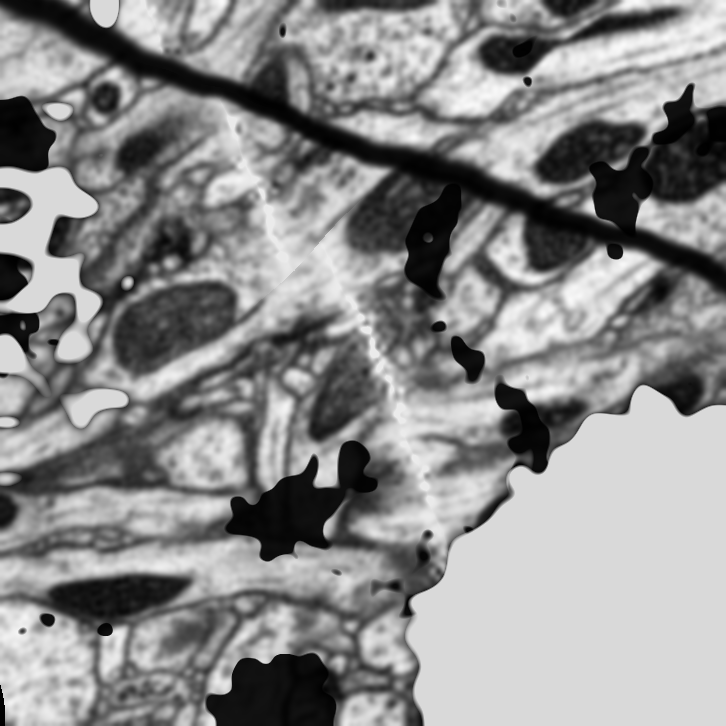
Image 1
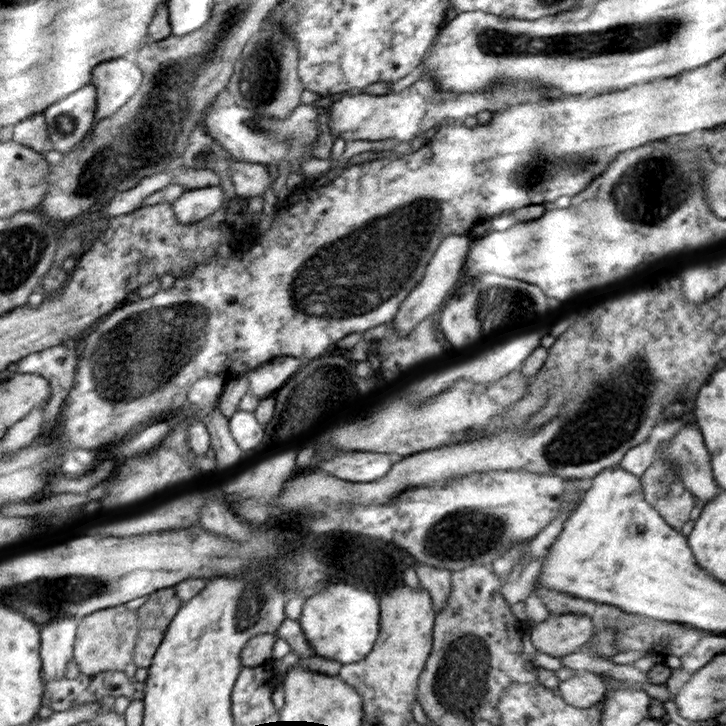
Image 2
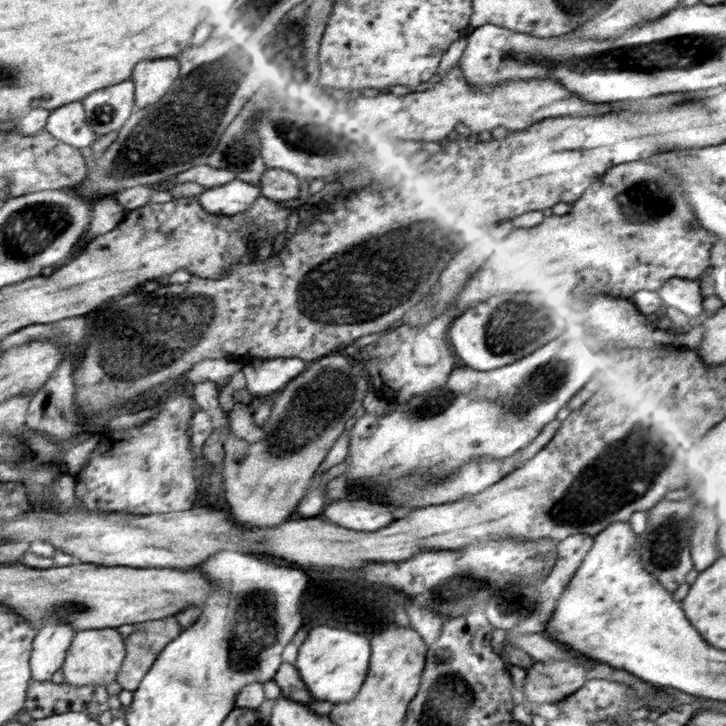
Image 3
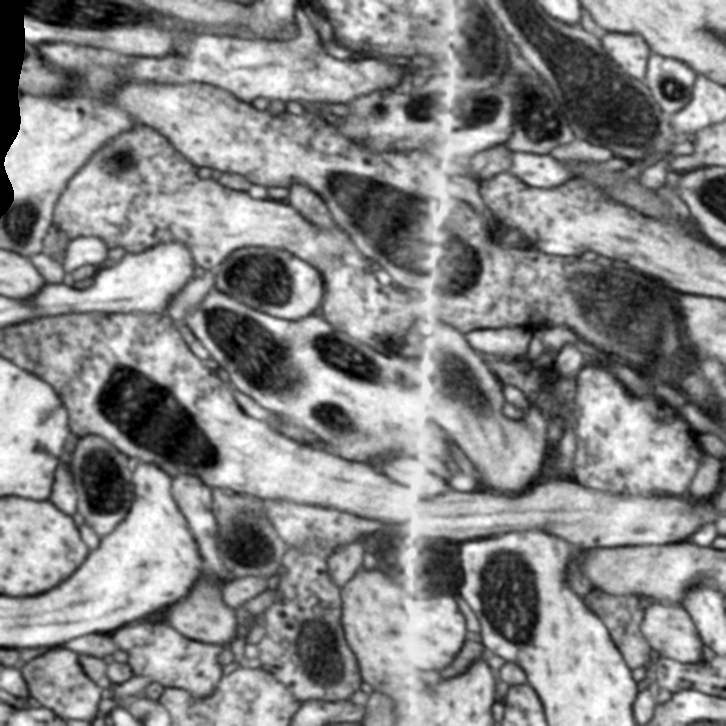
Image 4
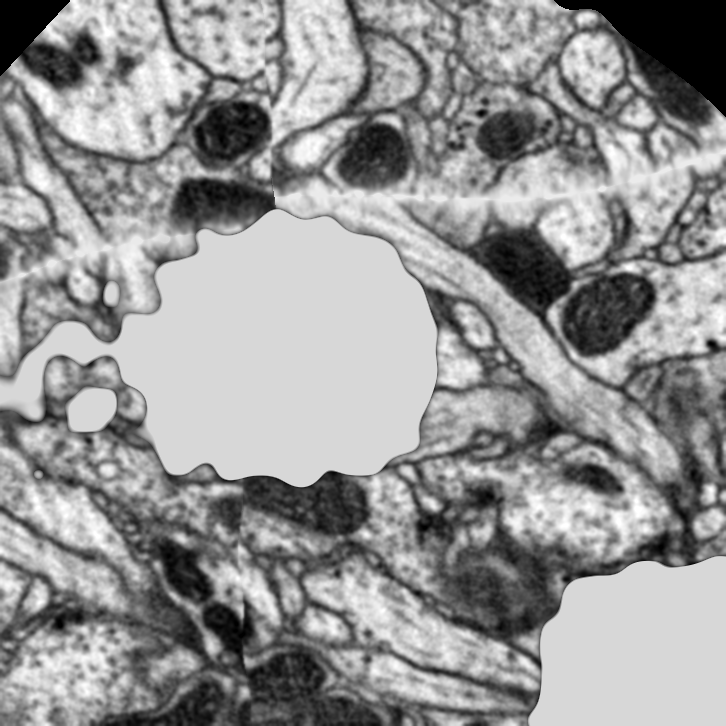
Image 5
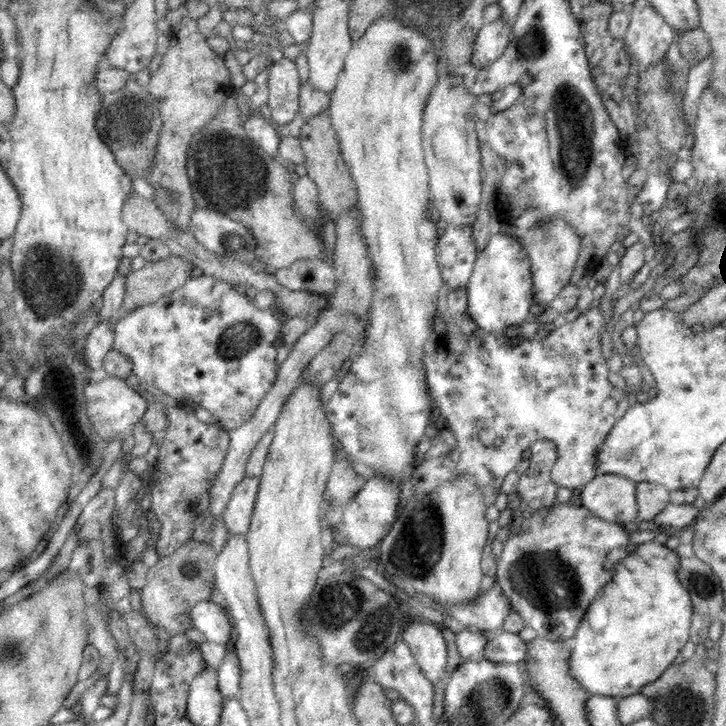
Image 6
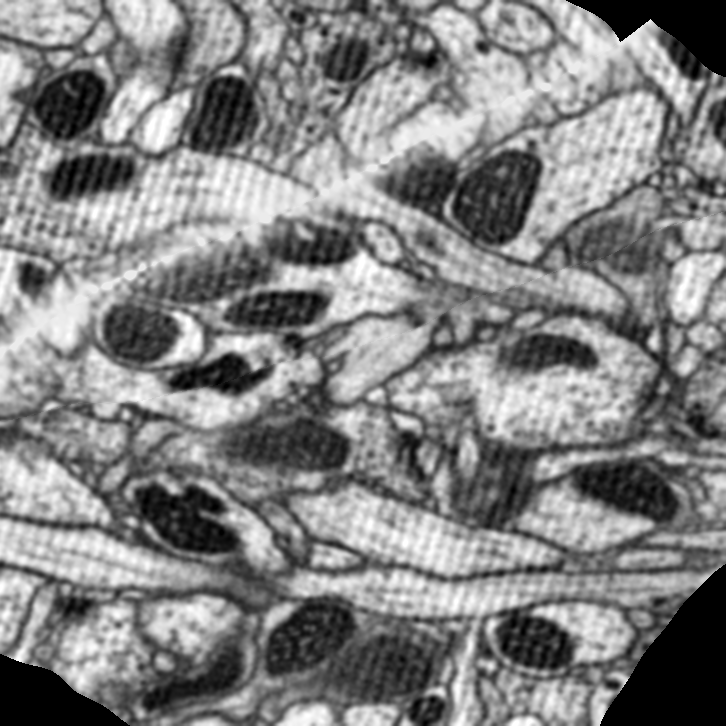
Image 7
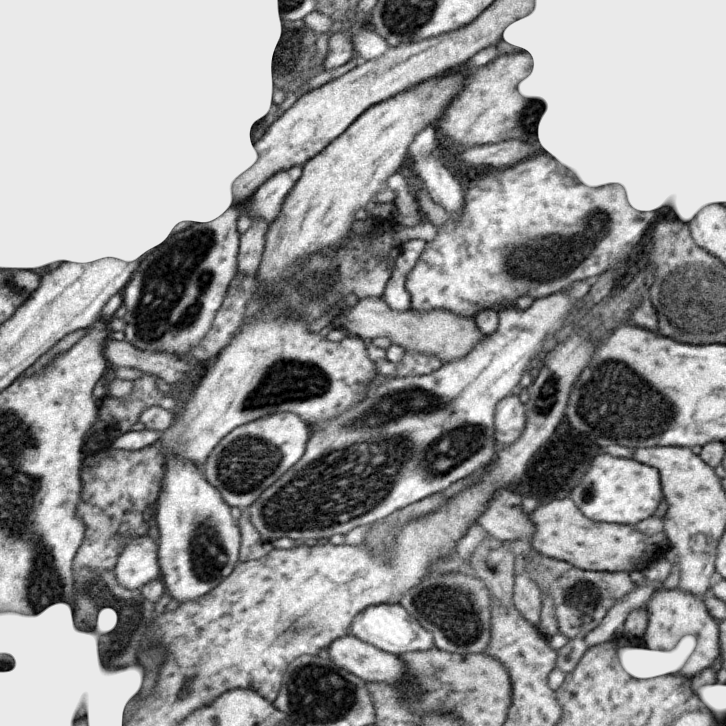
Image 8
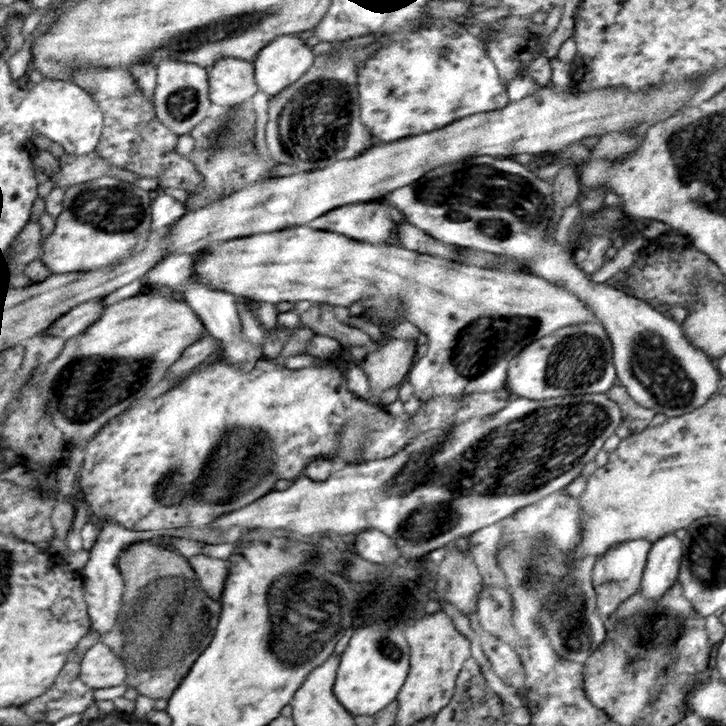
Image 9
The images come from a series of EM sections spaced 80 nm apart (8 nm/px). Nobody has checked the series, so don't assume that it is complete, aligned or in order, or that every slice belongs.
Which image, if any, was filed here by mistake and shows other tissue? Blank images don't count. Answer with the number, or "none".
6

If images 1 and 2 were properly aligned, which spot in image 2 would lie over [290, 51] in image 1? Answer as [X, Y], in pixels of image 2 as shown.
[276, 45]

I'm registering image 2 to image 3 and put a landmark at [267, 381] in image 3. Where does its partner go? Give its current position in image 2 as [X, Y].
[263, 384]

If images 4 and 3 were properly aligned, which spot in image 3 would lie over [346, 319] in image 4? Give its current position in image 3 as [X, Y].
[427, 367]

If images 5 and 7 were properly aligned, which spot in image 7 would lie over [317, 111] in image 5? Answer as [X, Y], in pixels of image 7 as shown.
[160, 85]

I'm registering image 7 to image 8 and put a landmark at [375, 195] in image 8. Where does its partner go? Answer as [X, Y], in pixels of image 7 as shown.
[407, 497]

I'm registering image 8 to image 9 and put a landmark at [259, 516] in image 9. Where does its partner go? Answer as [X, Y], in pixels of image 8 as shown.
[561, 307]

